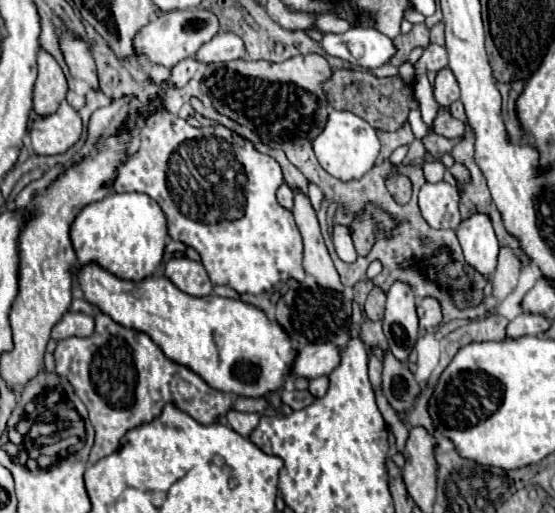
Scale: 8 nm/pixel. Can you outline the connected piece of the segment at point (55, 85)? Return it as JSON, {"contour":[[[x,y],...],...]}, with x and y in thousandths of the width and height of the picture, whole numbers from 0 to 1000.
{"contour":[[[70,99],[67,107],[70,146],[59,177],[59,212],[67,224],[92,224],[103,216],[106,201],[121,185],[121,154],[99,119],[99,111],[85,99]]]}

